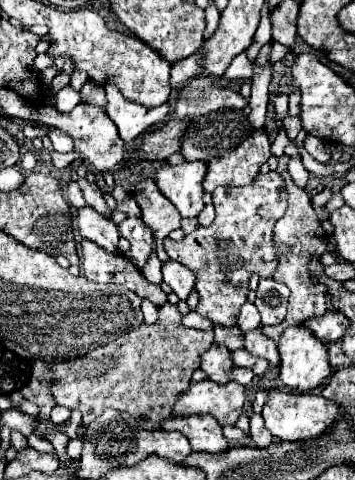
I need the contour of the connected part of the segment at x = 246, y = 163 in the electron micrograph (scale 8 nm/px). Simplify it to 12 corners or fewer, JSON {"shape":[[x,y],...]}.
{"shape":[[245,110],[195,118],[181,156],[205,160],[203,190],[245,186],[271,156]]}

